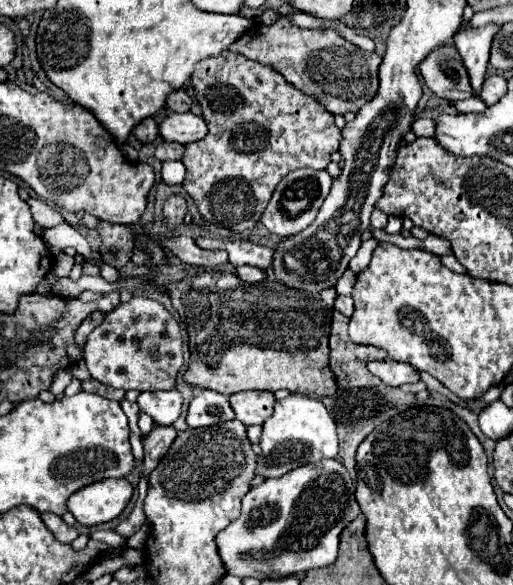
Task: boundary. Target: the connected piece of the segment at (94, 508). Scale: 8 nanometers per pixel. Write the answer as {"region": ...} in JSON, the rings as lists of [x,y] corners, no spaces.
{"region":[[[112,478],[80,488],[80,492],[68,500],[68,510],[82,526],[96,526],[114,520],[126,508],[130,498],[132,484],[126,478]]]}

